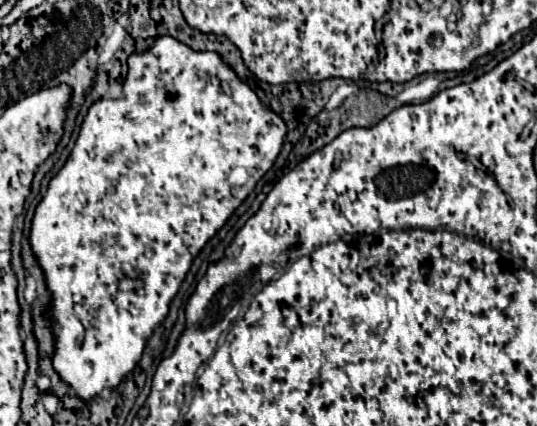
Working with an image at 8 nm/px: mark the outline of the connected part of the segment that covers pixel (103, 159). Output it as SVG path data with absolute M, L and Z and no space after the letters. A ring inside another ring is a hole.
M156 37L152 49L146 49L144 53L132 53L132 57L128 57L128 75L124 79L122 93L124 97L120 99L94 101L94 105L88 109L80 125L80 135L72 147L72 153L68 155L62 169L50 179L48 191L36 207L32 229L30 229L30 247L36 263L44 271L46 287L50 291L46 319L52 323L54 347L56 347L52 355L52 367L60 375L60 379L68 383L70 393L82 399L84 403L90 403L104 389L116 389L128 375L132 375L132 371L142 359L148 339L168 317L170 301L182 287L182 281L192 267L192 259L196 259L202 247L226 225L226 221L232 217L236 207L240 207L246 201L246 197L252 193L256 183L274 165L284 145L284 137L288 133L288 127L284 125L284 121L280 121L280 115L272 113L272 109L268 109L256 97L256 93L248 85L244 85L240 77L236 77L230 65L224 65L220 53L194 51L192 47L176 41L174 37ZM234 167L244 167L248 171L248 181L240 187L234 187L228 181L228 175ZM124 279L134 279L140 283L134 283L134 289L120 289L120 281Z

